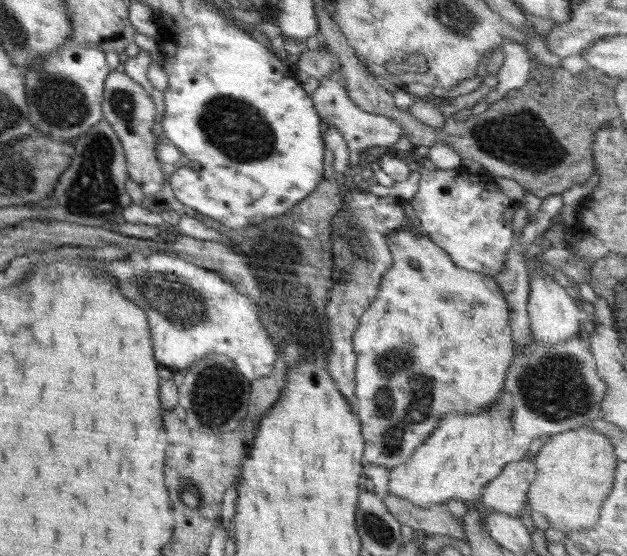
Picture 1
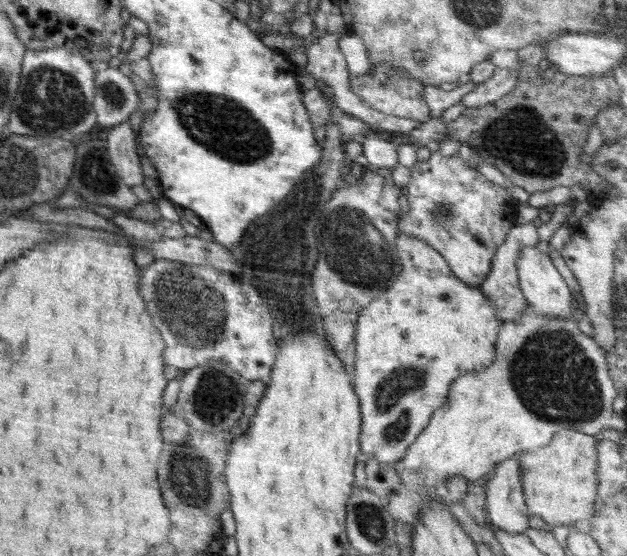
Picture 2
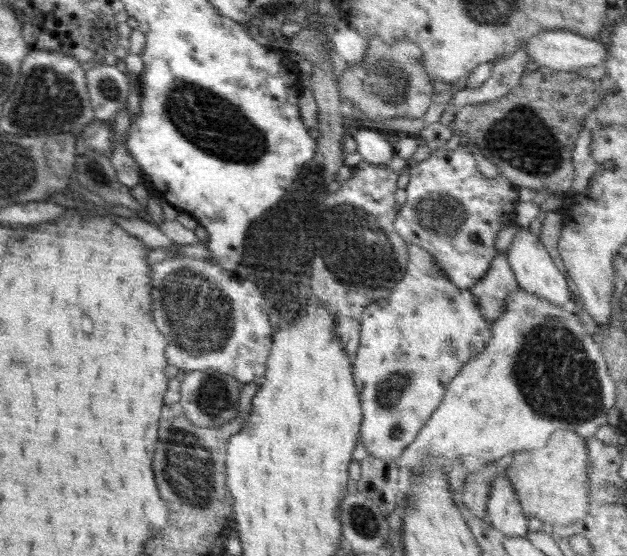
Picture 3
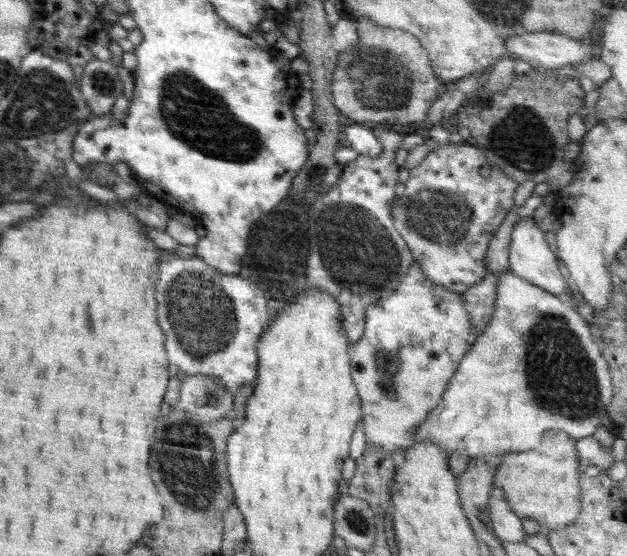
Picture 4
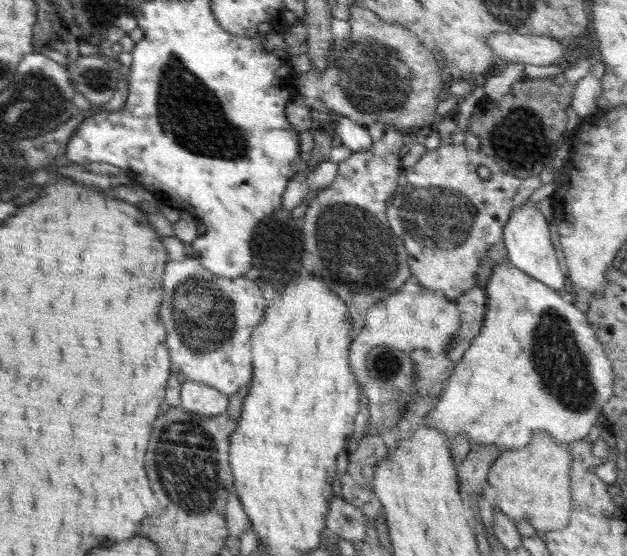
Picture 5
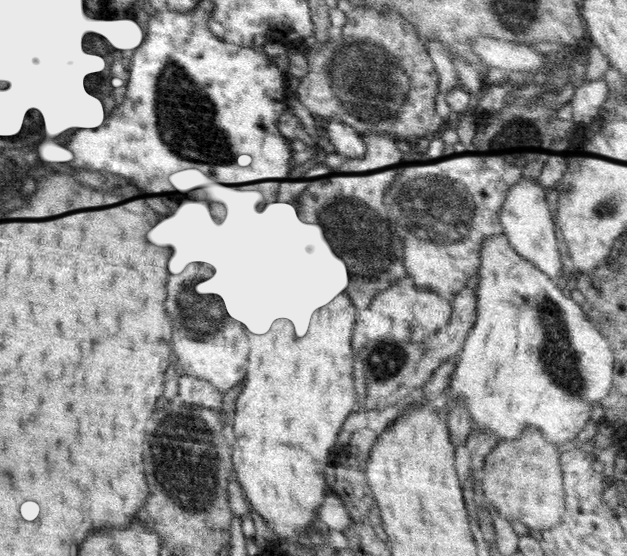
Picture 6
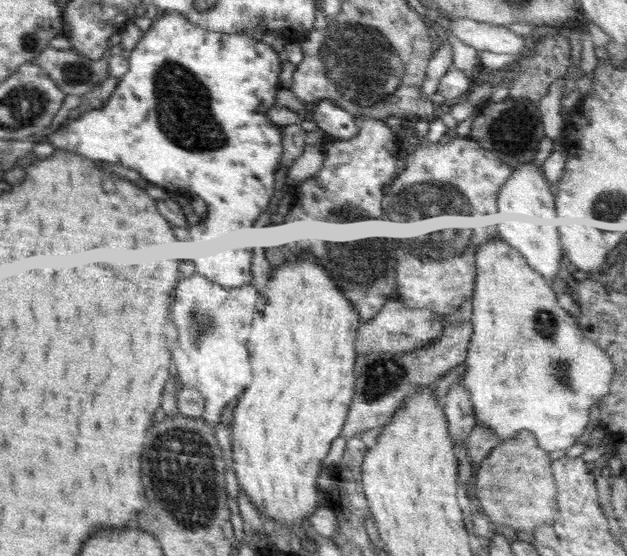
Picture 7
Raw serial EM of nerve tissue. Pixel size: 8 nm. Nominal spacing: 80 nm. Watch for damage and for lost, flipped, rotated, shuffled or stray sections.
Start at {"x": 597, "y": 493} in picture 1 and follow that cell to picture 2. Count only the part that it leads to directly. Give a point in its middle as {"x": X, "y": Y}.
{"x": 560, "y": 483}

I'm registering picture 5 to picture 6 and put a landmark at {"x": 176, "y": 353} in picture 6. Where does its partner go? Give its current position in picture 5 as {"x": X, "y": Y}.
{"x": 176, "y": 360}

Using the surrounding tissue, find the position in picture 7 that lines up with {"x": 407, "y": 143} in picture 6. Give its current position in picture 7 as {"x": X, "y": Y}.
{"x": 406, "y": 128}

